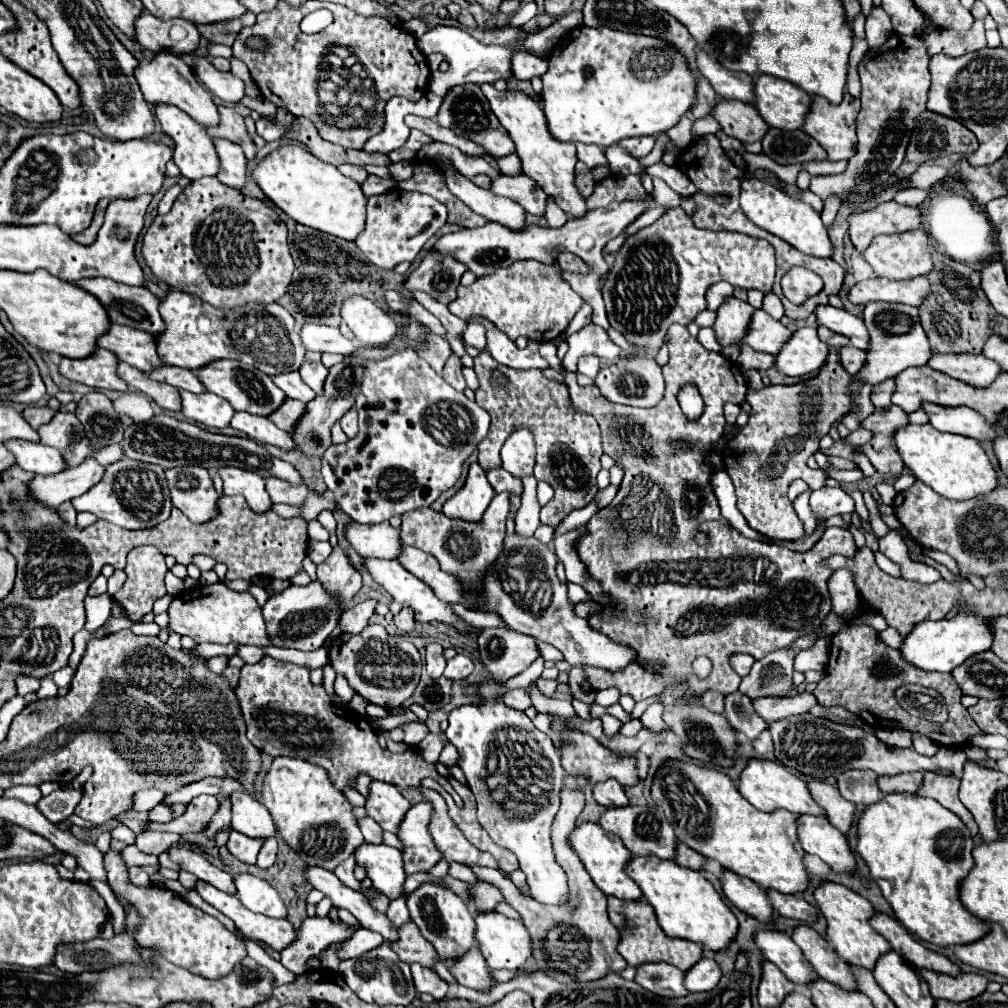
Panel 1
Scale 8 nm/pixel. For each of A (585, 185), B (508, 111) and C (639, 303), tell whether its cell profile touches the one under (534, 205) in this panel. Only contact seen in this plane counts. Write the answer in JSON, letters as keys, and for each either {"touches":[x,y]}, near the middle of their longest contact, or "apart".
{"A":"apart","B":{"touches":[535,183]},"C":"apart"}

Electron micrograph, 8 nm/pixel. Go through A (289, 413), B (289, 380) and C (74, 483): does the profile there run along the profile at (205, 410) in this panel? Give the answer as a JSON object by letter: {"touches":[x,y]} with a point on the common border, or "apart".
{"A":"apart","B":"apart","C":"apart"}

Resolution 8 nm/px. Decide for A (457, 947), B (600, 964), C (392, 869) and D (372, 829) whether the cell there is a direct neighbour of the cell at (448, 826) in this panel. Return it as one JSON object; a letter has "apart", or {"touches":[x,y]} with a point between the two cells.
{"A":"apart","B":{"touches":[484,866]},"C":"apart","D":"apart"}

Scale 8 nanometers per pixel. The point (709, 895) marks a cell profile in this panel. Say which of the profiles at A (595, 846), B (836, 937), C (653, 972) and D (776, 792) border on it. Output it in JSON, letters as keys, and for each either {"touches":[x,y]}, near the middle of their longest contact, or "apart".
{"A":{"touches":[633,879]},"B":"apart","C":"apart","D":"apart"}

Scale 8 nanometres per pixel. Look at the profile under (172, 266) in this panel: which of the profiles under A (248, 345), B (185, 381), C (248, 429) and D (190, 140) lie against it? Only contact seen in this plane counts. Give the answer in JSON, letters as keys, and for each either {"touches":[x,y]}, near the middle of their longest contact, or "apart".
{"A":{"touches":[218,307]},"B":"apart","C":"apart","D":{"touches":[203,176]}}

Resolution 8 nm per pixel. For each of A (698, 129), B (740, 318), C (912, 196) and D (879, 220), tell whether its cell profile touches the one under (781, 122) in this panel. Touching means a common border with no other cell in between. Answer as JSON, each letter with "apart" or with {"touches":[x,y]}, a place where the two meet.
{"A":"apart","B":"apart","C":"apart","D":"apart"}

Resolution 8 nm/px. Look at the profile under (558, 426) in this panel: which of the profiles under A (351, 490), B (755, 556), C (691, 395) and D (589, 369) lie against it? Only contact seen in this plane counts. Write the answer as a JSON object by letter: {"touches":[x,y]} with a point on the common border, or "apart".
{"A":{"touches":[489,424]},"B":{"touches":[586,413]},"C":"apart","D":"apart"}

